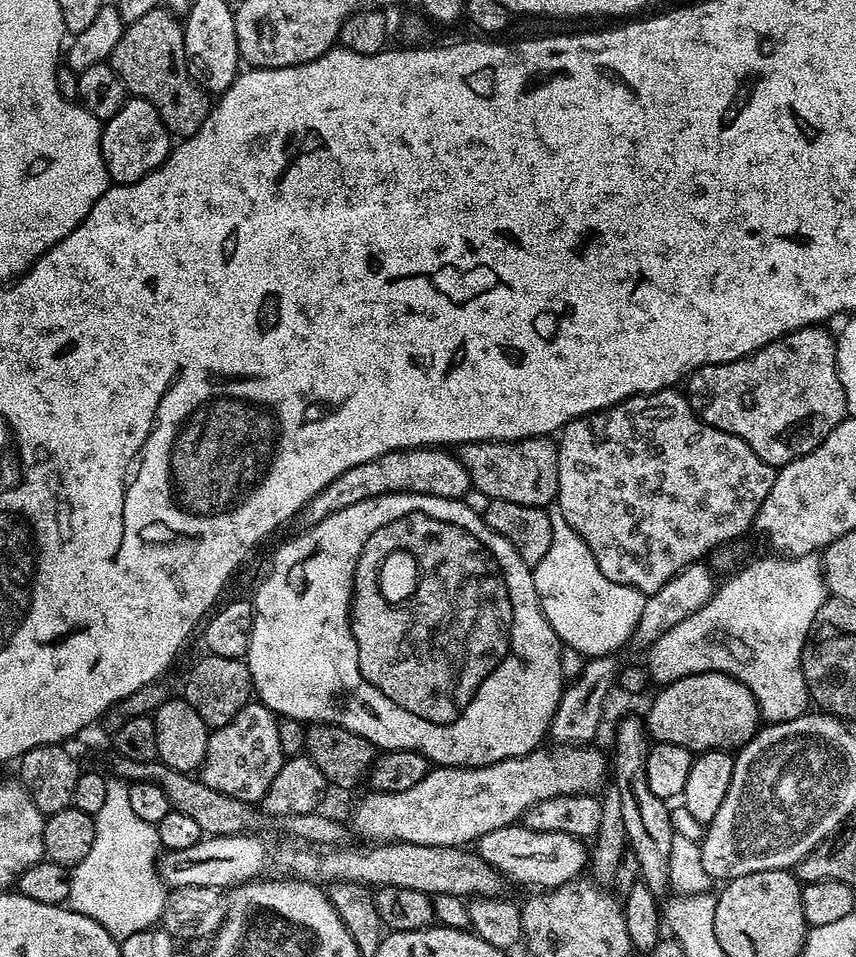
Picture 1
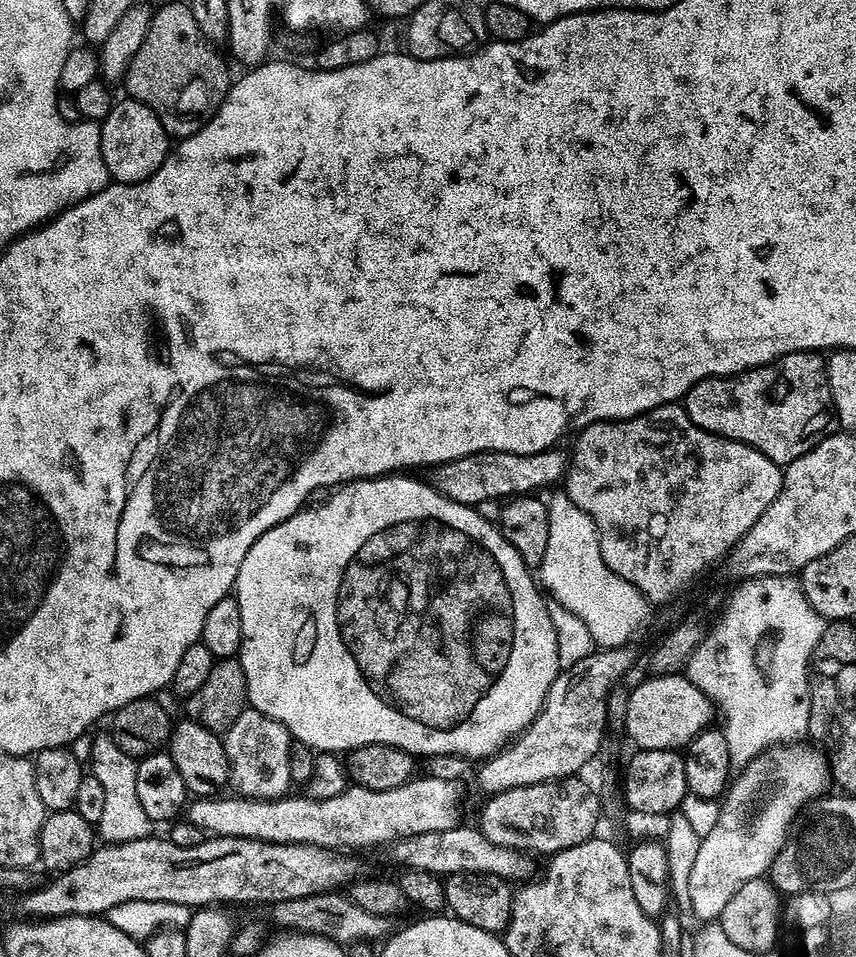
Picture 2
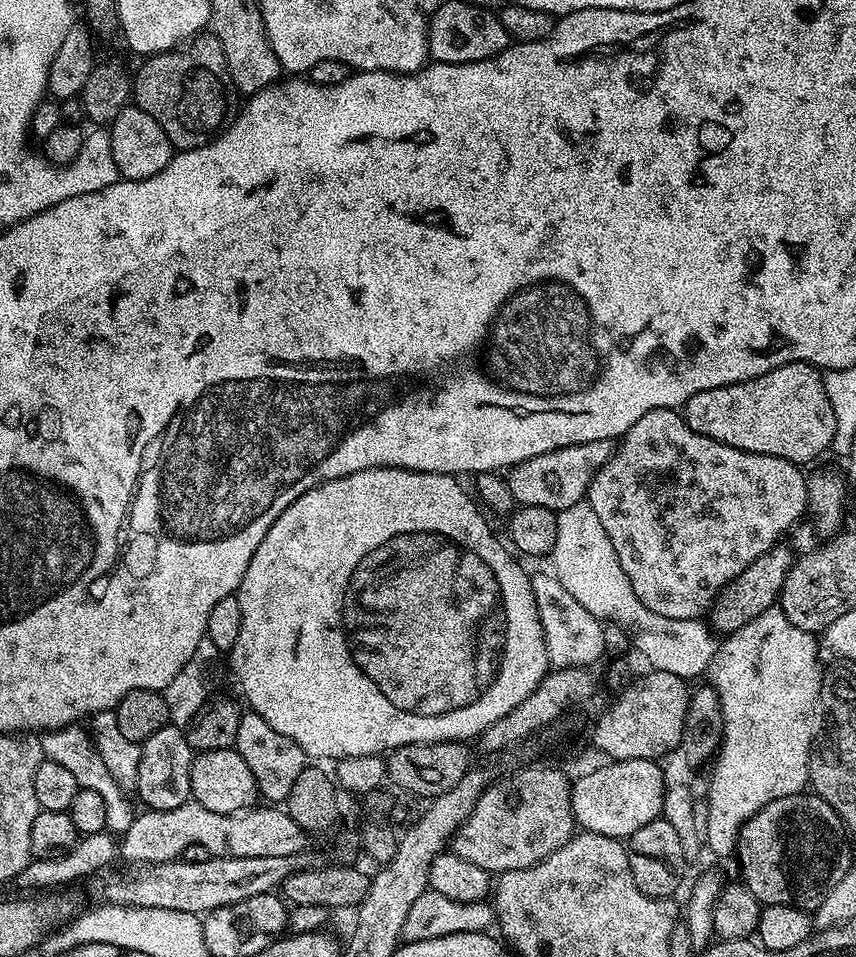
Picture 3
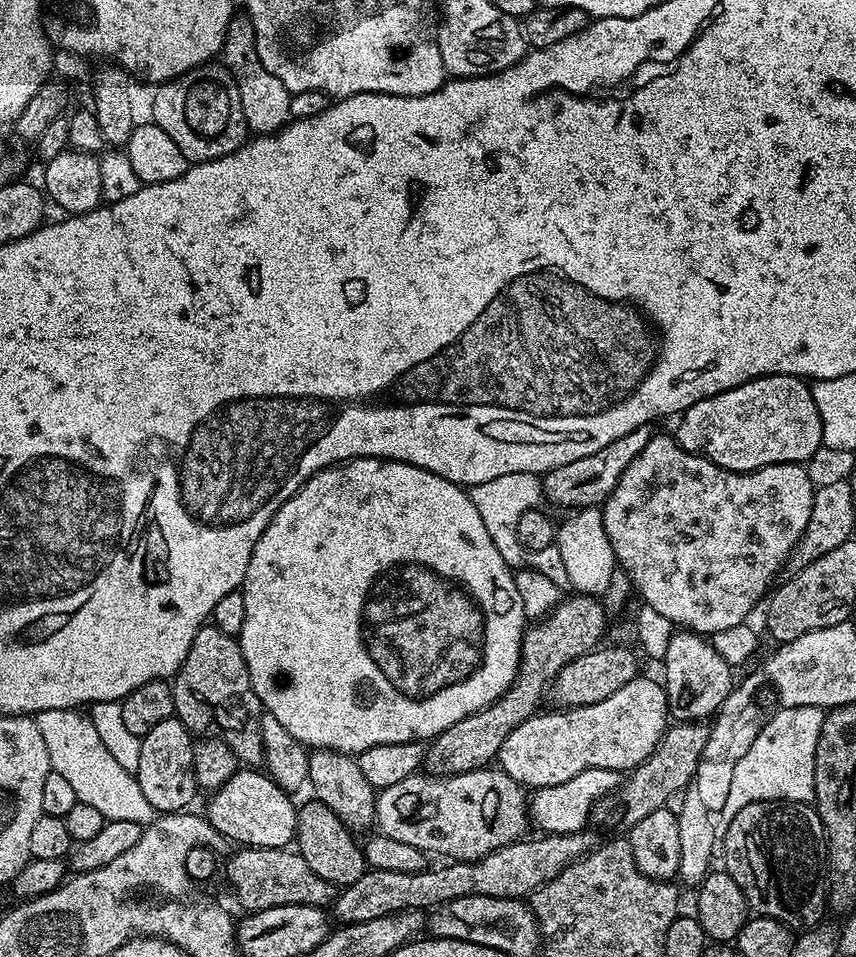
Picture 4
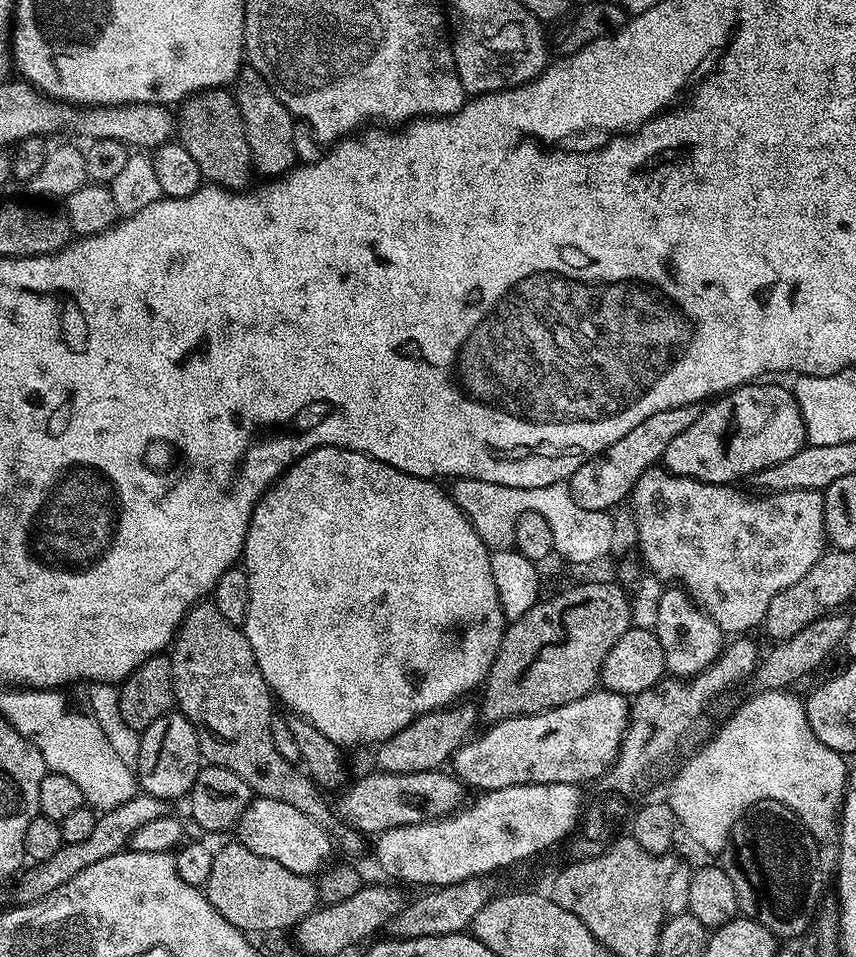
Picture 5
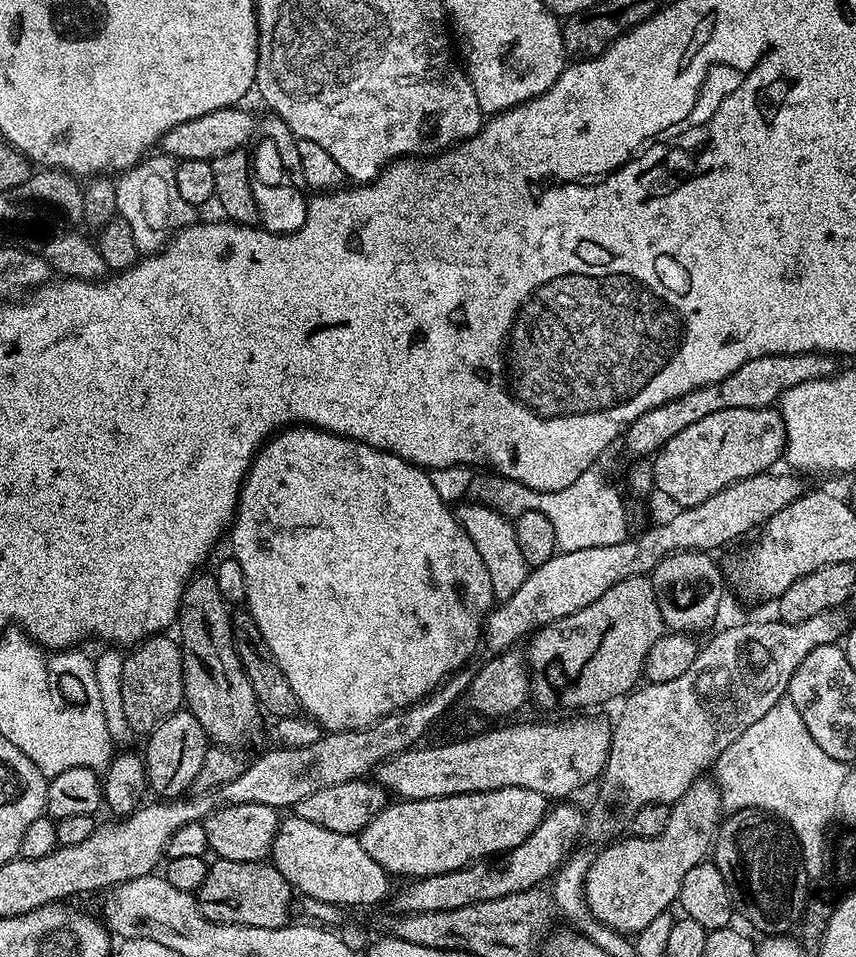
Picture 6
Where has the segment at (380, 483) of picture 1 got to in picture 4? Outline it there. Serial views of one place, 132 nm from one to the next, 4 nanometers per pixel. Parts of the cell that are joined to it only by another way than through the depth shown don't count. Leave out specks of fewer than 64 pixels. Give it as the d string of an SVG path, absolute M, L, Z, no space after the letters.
M649 425L638 426L630 434L610 442L610 446L602 446L598 454L590 454L586 458L574 458L574 462L566 462L566 466L551 468L549 472L543 473L542 483L544 485L544 496L552 499L554 503L561 504L567 510L579 510L582 508L594 508L603 505L609 494L618 486L622 474L626 474L626 468L650 442L654 435Z

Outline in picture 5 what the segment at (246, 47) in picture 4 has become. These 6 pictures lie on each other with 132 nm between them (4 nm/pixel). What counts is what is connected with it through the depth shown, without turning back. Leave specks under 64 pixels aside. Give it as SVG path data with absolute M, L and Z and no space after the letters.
M241 67L234 81L236 105L246 126L246 142L250 146L253 165L265 172L265 177L279 178L292 171L297 163L294 150L294 117L276 97L272 85L257 68Z

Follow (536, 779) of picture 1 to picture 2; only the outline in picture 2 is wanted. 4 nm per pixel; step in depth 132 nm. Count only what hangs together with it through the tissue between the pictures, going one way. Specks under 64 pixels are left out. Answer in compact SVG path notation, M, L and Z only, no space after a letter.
M427 774L421 775L419 778L413 778L410 782L406 782L402 786L394 786L394 790L366 790L359 786L349 786L344 789L342 794L338 794L334 798L322 798L321 800L314 800L307 794L295 796L289 794L281 796L278 800L249 800L247 796L239 794L228 794L225 800L221 798L196 798L187 805L186 818L194 826L198 826L206 834L212 836L233 836L234 838L250 838L251 840L261 840L262 842L270 842L271 844L313 844L319 848L330 848L333 850L356 850L352 848L370 848L375 846L387 846L394 840L401 840L407 836L414 834L426 834L427 832L445 832L452 823L455 823L456 807L460 804L460 792L455 783L451 780L443 780L442 778L434 778Z

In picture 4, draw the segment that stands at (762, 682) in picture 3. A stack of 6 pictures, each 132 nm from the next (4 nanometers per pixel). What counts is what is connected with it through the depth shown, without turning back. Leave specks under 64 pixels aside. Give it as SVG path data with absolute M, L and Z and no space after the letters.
M814 706L776 710L734 766L734 778L730 778L730 794L723 811L731 817L738 814L742 806L759 800L793 800L795 804L815 801L814 762L825 715L825 709Z

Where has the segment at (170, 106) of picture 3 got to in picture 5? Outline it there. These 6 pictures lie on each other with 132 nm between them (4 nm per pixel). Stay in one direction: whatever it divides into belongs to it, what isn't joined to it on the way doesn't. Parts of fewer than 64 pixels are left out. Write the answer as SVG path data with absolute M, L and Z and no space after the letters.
M227 87L196 92L179 105L178 142L190 150L190 158L198 162L200 175L209 185L233 190L249 187L248 179L254 173L254 165L246 142L246 126L236 105L236 97Z

